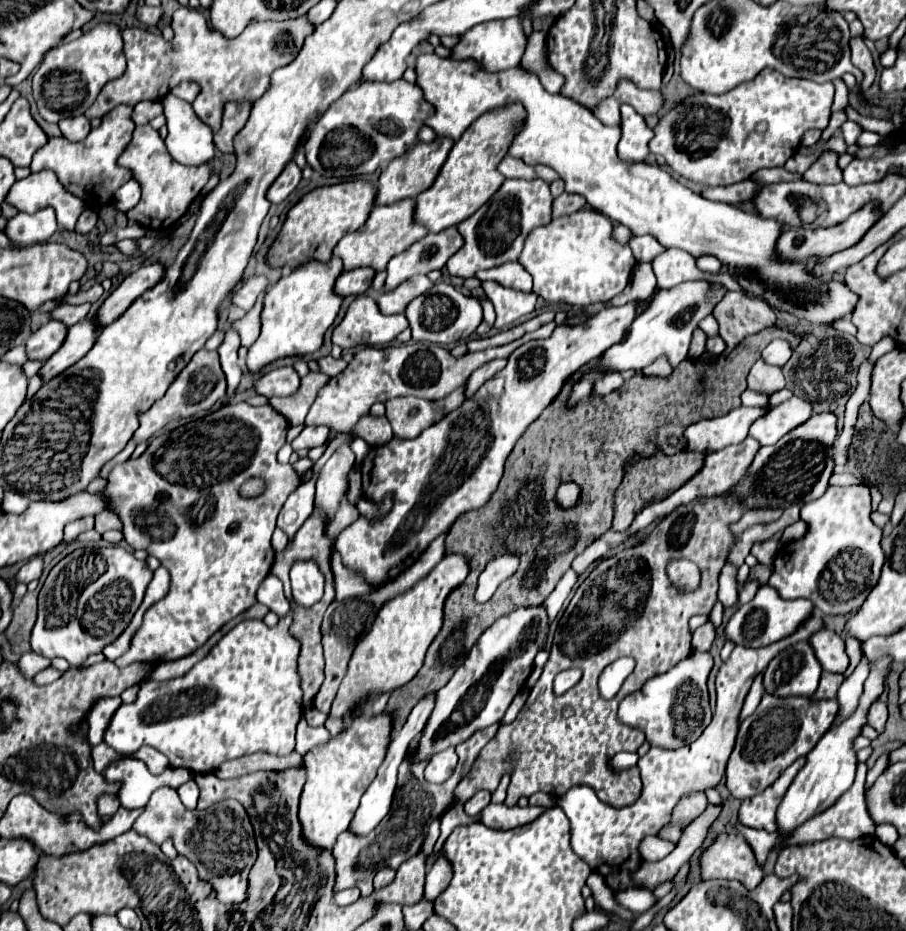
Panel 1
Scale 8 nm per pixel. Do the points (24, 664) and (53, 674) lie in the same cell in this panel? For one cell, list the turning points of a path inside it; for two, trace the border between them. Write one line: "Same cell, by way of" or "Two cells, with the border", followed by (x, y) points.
Two cells, with the border (34, 679), (35, 676), (38, 673), (40, 673), (40, 671), (43, 671), (44, 669), (46, 669), (46, 667), (51, 666)

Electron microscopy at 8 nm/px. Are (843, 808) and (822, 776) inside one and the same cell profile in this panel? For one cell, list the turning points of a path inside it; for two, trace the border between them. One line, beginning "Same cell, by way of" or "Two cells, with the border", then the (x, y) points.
Two cells, with the border (786, 841), (808, 819), (813, 819), (816, 815), (833, 807), (834, 803), (842, 795), (845, 795), (846, 791), (850, 790), (855, 781), (857, 762)

